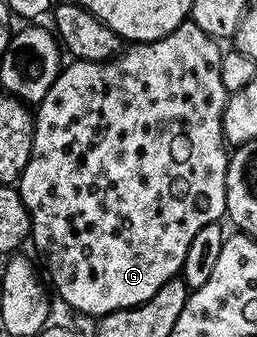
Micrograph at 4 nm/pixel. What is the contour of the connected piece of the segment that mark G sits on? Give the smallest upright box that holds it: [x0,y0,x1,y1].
[17,21,229,317]

